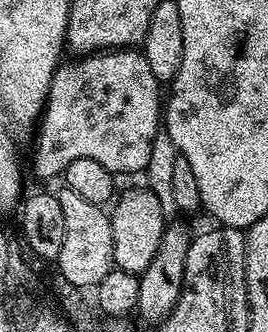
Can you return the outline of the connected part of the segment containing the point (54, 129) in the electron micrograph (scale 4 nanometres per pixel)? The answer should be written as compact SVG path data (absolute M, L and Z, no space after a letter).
M106 49L100 53L89 53L84 57L73 57L73 60L62 62L53 80L49 85L49 92L45 98L45 109L41 113L39 122L35 127L37 140L33 143L33 171L41 179L53 179L60 176L71 165L71 161L79 161L79 157L91 157L91 161L99 161L103 169L113 172L114 176L133 175L144 172L147 161L151 161L151 141L155 141L155 133L163 123L163 87L151 73L151 65L147 65L144 54L137 49Z

